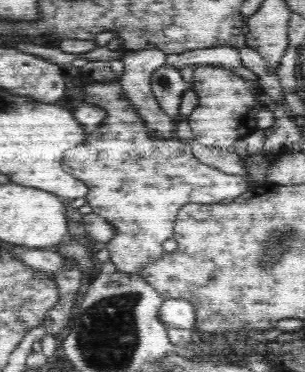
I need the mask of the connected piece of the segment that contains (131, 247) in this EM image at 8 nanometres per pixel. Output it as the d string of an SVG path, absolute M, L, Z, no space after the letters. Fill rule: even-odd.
M114 80L103 82L91 81L84 87L86 103L97 105L107 111L102 125L88 135L88 139L78 147L66 151L62 167L68 175L84 182L88 186L87 203L92 211L104 218L116 229L112 241L108 241L104 248L110 252L111 261L118 272L134 273L138 275L144 267L150 267L164 255L163 243L173 238L175 219L179 209L187 203L211 204L220 203L224 199L235 198L243 194L249 187L246 177L224 173L202 163L192 153L192 148L179 137L160 138L154 130L146 126L146 122L134 110L132 102L126 98L121 83Z

